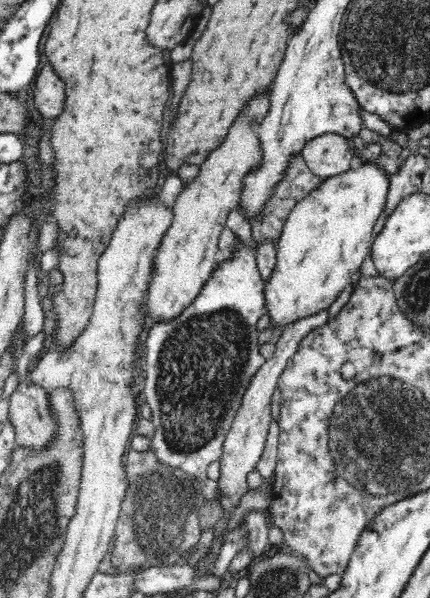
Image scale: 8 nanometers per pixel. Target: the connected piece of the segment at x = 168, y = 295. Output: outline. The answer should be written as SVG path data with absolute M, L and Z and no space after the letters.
M268 97L257 98L248 109L254 115L253 123L247 116L232 127L219 150L212 151L207 161L200 167L198 178L185 186L171 207L173 219L163 231L151 261L151 273L144 291L144 302L147 305L146 319L151 325L164 324L181 315L181 312L193 303L193 300L205 281L209 279L215 263L220 256L217 246L219 234L225 226L228 213L237 208L241 175L249 171L261 159L261 149L255 127L263 119L269 107Z

